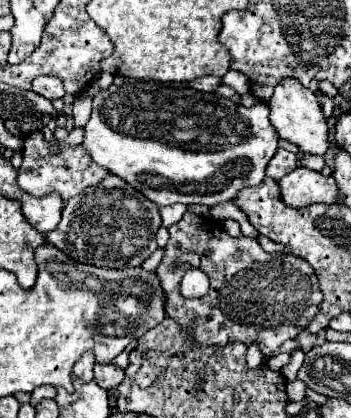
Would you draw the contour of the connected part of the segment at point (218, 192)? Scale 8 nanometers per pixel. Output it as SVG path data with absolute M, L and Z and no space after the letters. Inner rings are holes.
M126 80L122 86L112 84L94 96L94 108L84 126L86 134L82 146L90 152L96 164L124 178L158 206L182 202L186 206L206 204L212 208L234 200L242 188L262 184L266 164L278 150L278 132L270 124L268 114L268 104L260 102L246 108L224 96L198 92L188 84Z

